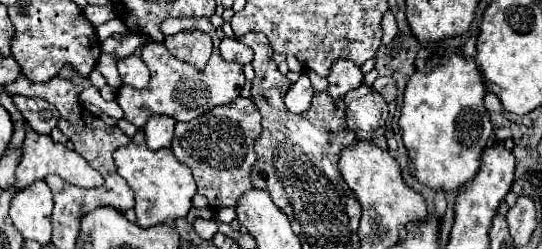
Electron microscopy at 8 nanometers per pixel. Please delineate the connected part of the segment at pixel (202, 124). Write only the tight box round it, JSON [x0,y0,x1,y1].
[171,98,261,210]

